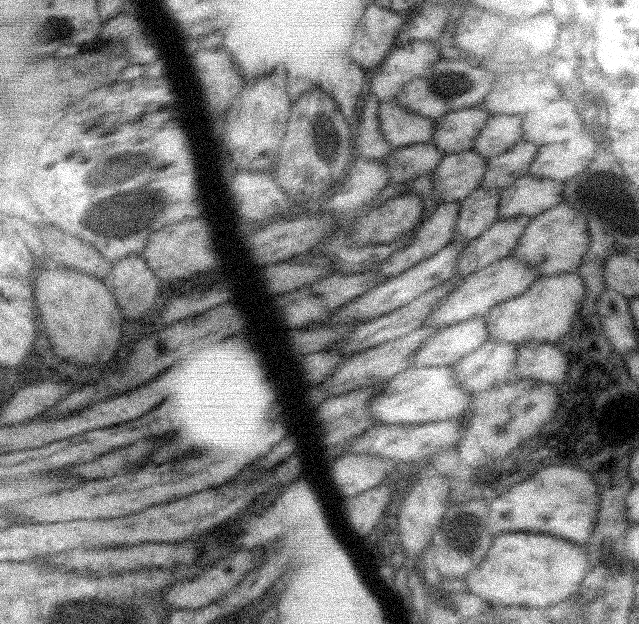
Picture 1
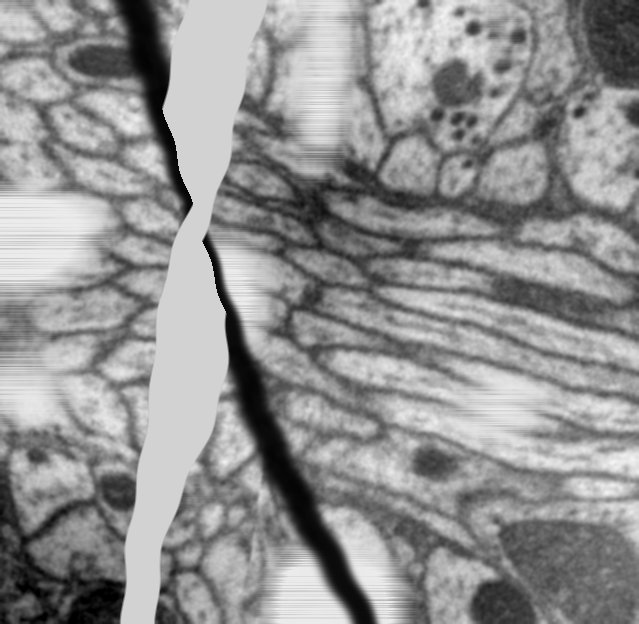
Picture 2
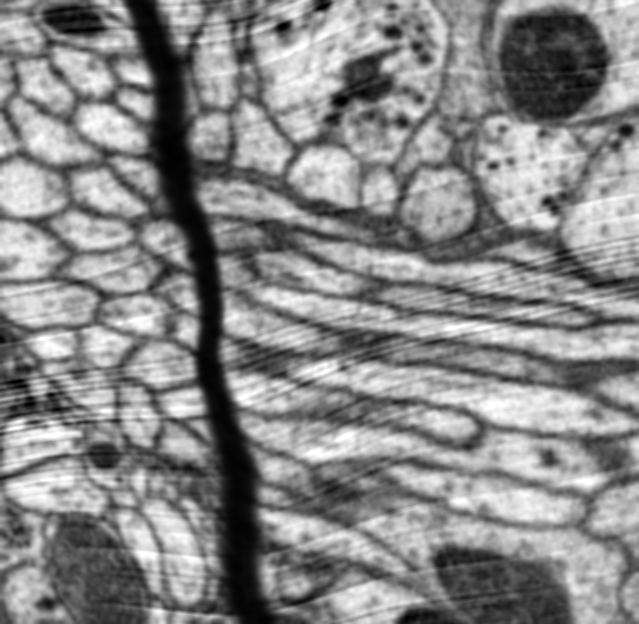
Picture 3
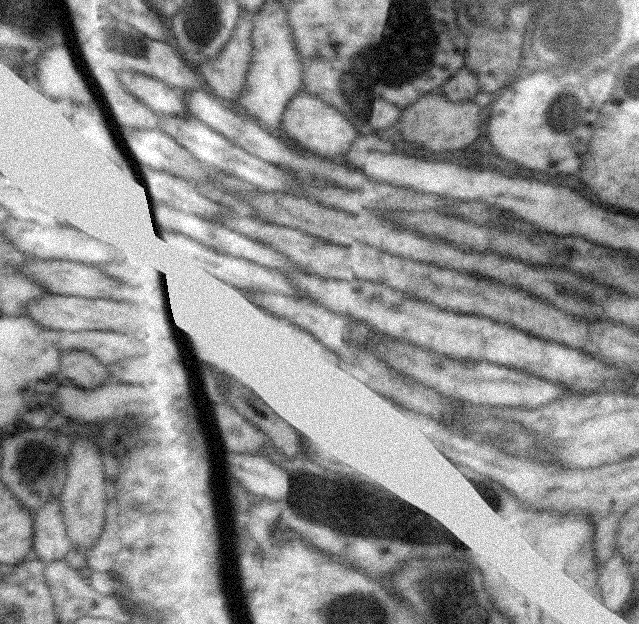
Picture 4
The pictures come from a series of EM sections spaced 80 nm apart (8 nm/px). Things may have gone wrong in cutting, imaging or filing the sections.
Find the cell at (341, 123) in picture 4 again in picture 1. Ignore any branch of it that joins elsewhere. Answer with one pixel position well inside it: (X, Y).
(193, 248)

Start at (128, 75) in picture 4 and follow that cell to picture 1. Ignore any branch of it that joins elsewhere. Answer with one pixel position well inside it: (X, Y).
(399, 124)

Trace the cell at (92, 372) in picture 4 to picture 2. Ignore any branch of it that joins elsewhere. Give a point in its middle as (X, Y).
(239, 440)

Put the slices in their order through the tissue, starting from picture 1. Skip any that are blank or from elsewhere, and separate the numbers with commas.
1, 3, 2, 4

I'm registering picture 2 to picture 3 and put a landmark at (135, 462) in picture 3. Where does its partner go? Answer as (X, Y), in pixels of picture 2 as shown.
(206, 514)

